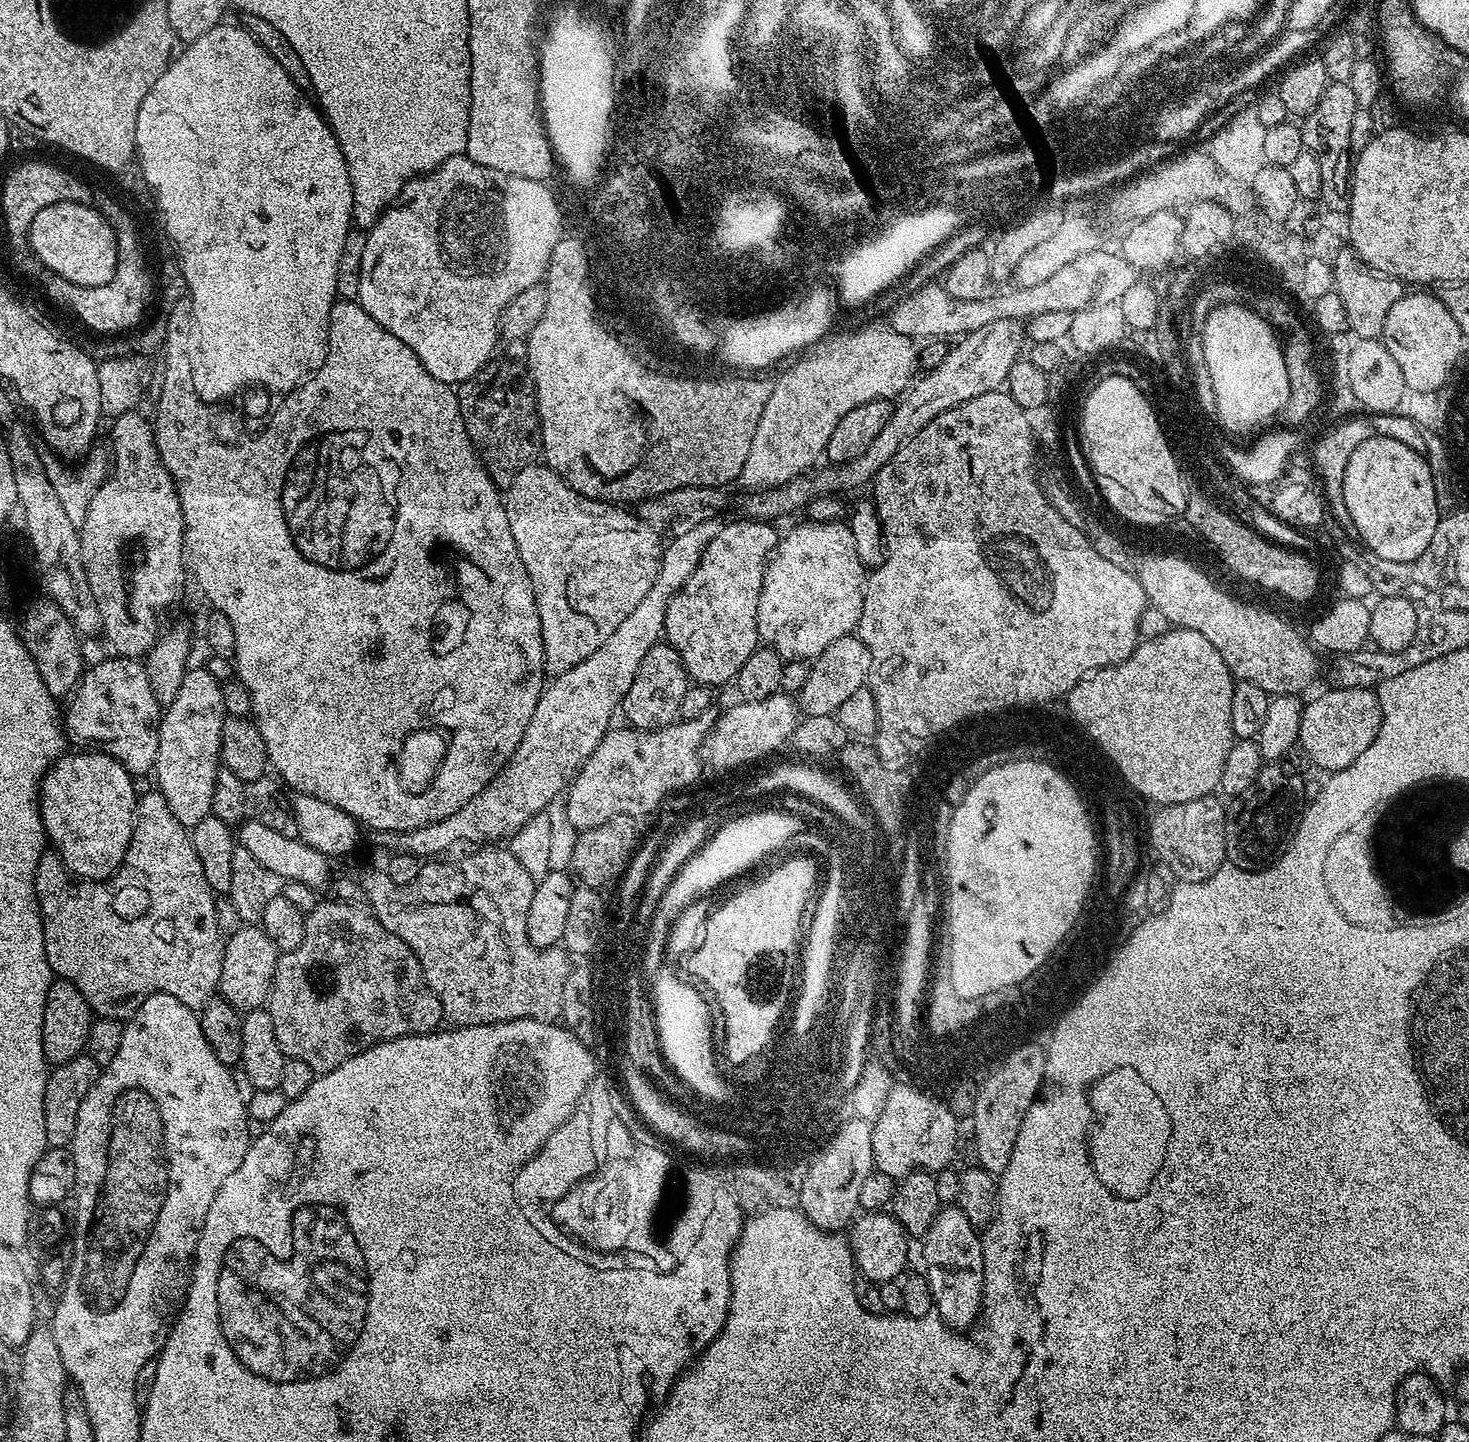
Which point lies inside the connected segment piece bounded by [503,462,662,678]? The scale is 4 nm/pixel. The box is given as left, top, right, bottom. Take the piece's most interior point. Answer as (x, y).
(590, 562)

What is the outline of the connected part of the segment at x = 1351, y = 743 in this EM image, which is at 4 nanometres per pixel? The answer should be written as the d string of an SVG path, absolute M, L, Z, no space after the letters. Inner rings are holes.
M1333 687L1331 691L1304 704L1298 741L1305 754L1328 774L1350 766L1374 742L1380 729L1380 698L1373 689Z

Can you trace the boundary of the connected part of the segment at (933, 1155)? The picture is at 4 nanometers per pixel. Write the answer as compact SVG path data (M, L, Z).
M891 1087L887 1102L873 1123L873 1165L877 1171L896 1180L914 1169L936 1172L955 1157L957 1150L952 1147L952 1130L952 1120L936 1102L928 1102L916 1090Z

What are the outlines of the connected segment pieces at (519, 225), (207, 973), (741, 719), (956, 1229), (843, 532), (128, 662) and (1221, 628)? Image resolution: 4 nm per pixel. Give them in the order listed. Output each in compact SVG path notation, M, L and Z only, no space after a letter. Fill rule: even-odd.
M461 154L459 156L452 156L449 160L444 160L437 167L432 169L431 172L423 173L404 185L404 189L400 191L399 202L393 203L391 207L387 209L381 215L380 219L375 224L371 225L367 229L366 235L368 241L364 247L364 253L362 254L362 270L360 271L360 294L358 302L366 310L366 314L370 314L370 318L374 318L374 322L378 322L385 330L390 334L394 334L394 338L398 338L402 342L406 342L406 346L410 346L410 350L414 350L414 354L418 354L418 358L422 362L422 366L426 366L426 370L430 370L430 374L434 374L434 378L438 378L438 382L447 384L449 386L459 386L464 381L469 380L472 376L478 375L484 368L484 365L489 363L493 359L494 353L492 351L496 348L496 340L498 341L498 329L500 326L500 315L506 310L506 306L510 302L514 302L514 298L518 298L518 294L522 294L522 290L530 290L530 286L541 283L545 279L548 266L552 263L552 255L554 254L554 246L557 242L557 213L555 201L557 197L551 192L547 183L531 180L530 178L518 178L514 174L502 174L502 170L490 170L490 166L482 166L478 162L474 162L468 157L467 154ZM498 204L502 204L500 208L500 214L504 218L504 226L498 226Z
M152 790L139 797L136 802L136 823L132 825L132 841L128 847L128 852L124 856L124 862L108 877L107 880L82 880L79 876L72 875L60 861L60 853L55 850L45 850L40 855L38 870L36 871L36 900L40 904L40 916L44 920L44 941L46 942L46 958L50 962L53 973L61 980L69 980L86 998L86 1002L91 1006L93 1013L97 1017L114 1016L117 1018L127 1018L142 1006L146 998L150 998L156 992L170 994L178 998L188 1008L199 1010L217 995L220 987L220 975L222 974L222 958L224 957L225 937L220 935L218 917L215 913L217 897L212 891L212 887L206 882L206 874L202 874L202 862L198 862L198 854L192 845L192 837L189 829L185 828L178 818L170 810L159 790Z
M781 691L770 698L736 702L736 711L722 712L716 719L715 736L712 736L712 757L718 764L736 764L759 751L767 752L774 743L785 743L798 723L798 704L791 695Z
M960 1206L941 1207L930 1222L922 1237L924 1243L923 1275L927 1277L932 1292L934 1310L942 1310L942 1300L956 1298L956 1288L970 1288L970 1276L974 1276L976 1248L982 1248L982 1236L978 1228L971 1224Z
M815 522L793 523L777 539L775 549L765 567L762 590L758 598L758 630L760 639L767 647L780 656L790 660L807 660L822 654L830 642L838 638L851 636L857 631L864 601L866 583L866 565L860 561L860 555L854 542L851 527L844 522L818 524Z
M107 658L89 667L72 698L72 709L66 712L71 735L106 750L133 777L149 775L155 769L162 705L154 698L148 669L139 659Z
M1152 556L1152 559L1146 559L1140 565L1140 574L1145 586L1145 601L1158 606L1158 610L1163 610L1173 626L1198 630L1198 634L1202 634L1206 642L1210 642L1210 646L1214 646L1214 650L1222 654L1222 662L1226 662L1236 680L1254 682L1254 686L1262 686L1262 690L1272 696L1291 696L1303 693L1303 688L1315 678L1317 653L1312 644L1301 643L1295 632L1280 623L1276 616L1243 607L1237 600L1228 600L1228 597L1220 595L1200 572L1193 571L1184 561L1172 557L1165 559L1164 556Z

